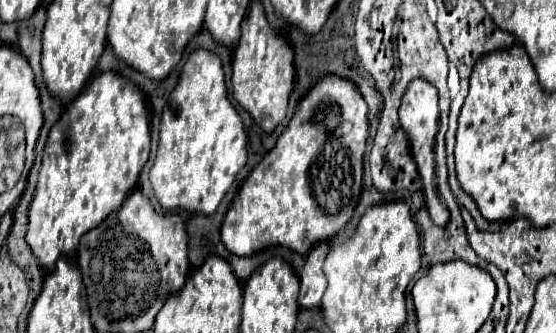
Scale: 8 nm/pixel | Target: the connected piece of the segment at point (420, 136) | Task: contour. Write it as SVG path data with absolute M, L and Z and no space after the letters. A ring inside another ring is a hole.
M415 79L409 83L405 95L403 95L403 101L401 101L401 107L399 107L399 121L401 121L401 127L405 129L407 137L409 137L409 143L411 143L411 153L413 153L413 159L417 163L417 169L419 169L419 175L421 175L421 181L423 181L423 195L425 195L425 205L427 205L427 211L431 215L431 221L445 229L451 215L449 215L449 209L445 207L445 203L441 201L439 197L439 191L435 187L435 153L433 153L433 143L435 143L435 135L437 135L437 129L439 129L439 107L437 107L437 89L423 81L423 79Z

